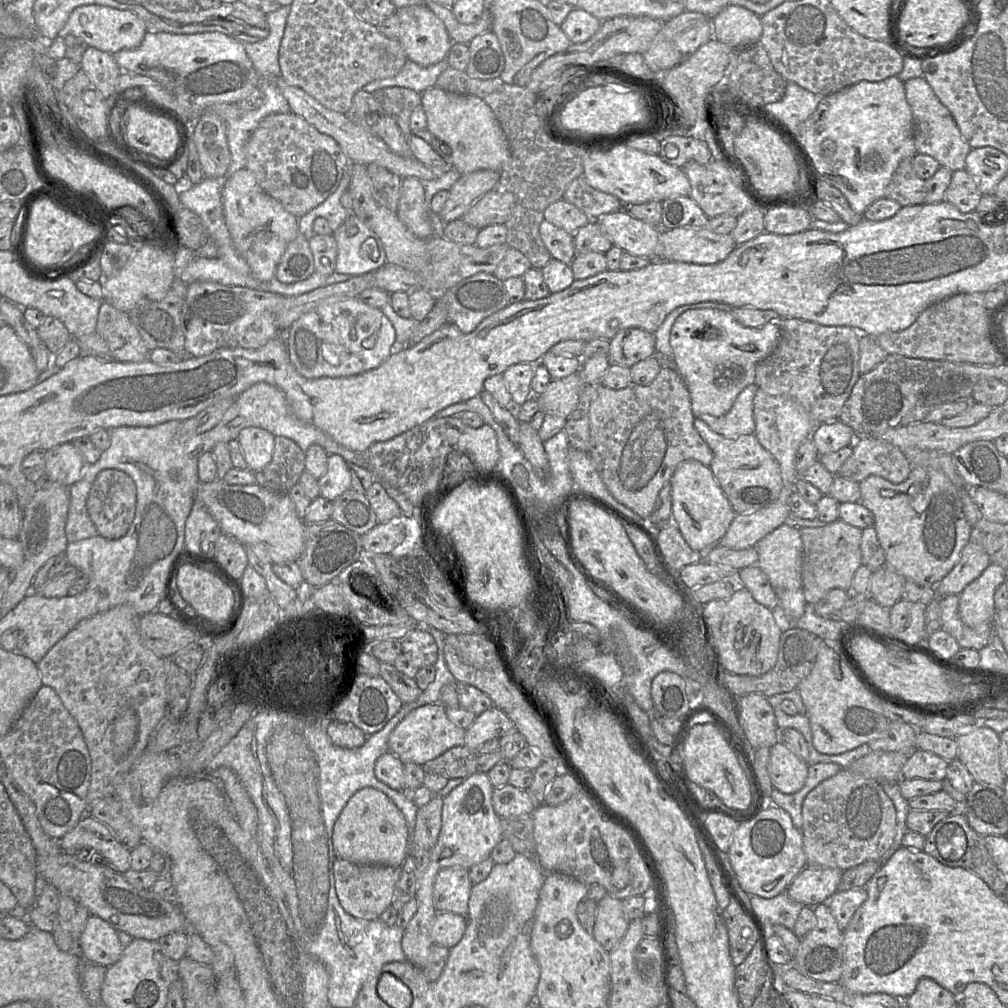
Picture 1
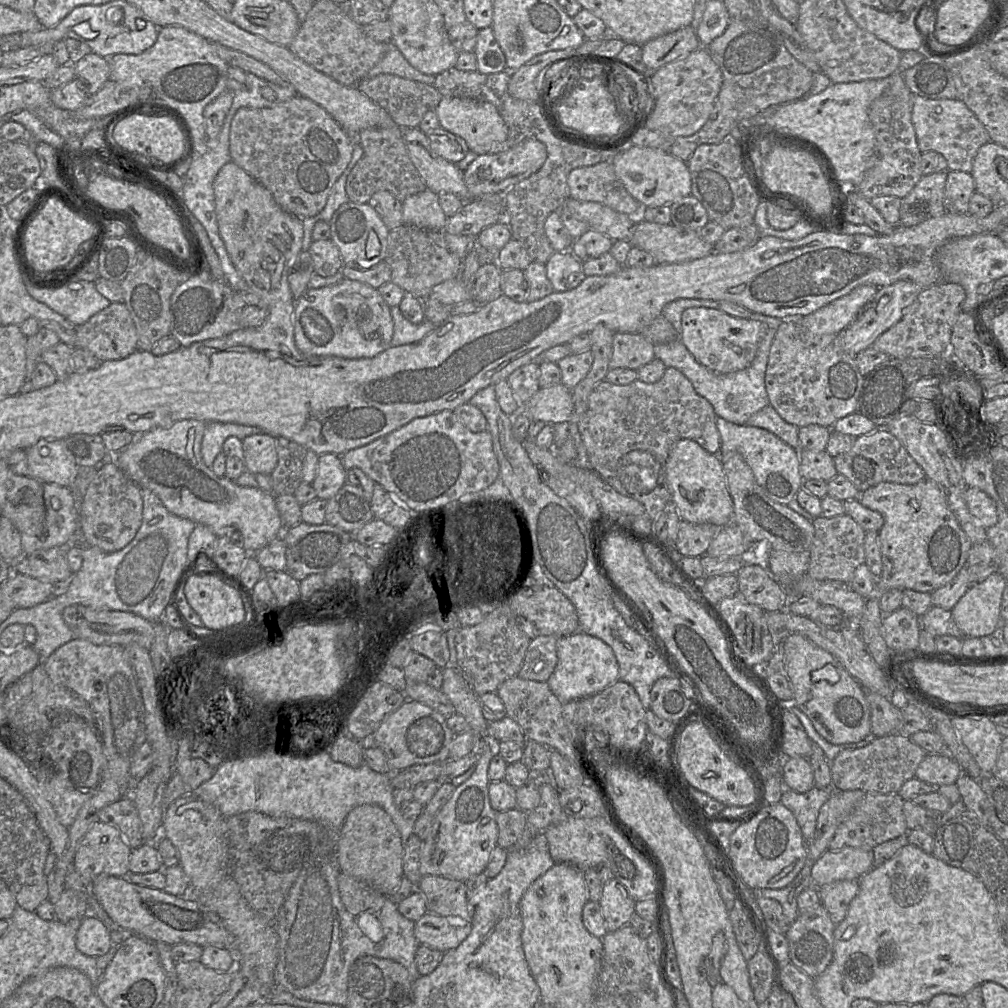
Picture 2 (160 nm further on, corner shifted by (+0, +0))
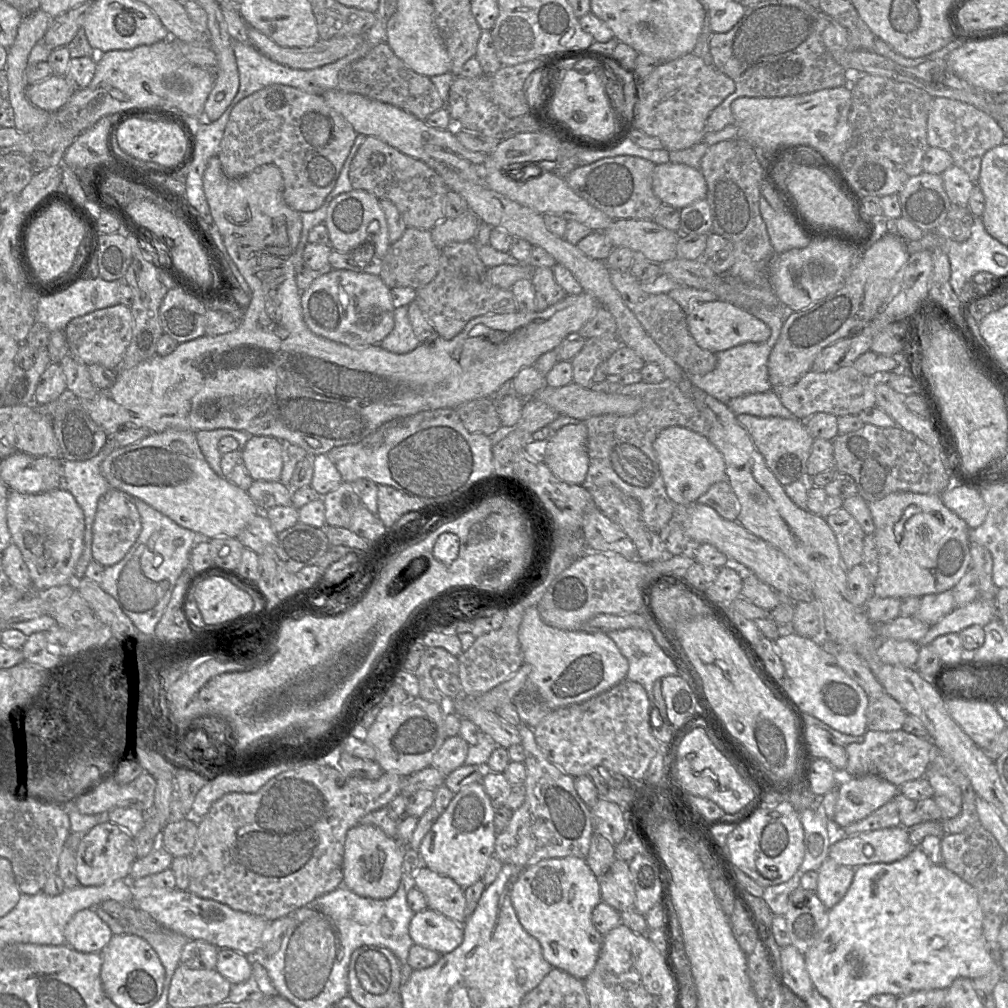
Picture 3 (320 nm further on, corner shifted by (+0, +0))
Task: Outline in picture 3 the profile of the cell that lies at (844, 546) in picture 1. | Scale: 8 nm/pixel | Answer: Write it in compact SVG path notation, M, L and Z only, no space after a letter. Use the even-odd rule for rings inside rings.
M841 508L832 512L825 520L836 537L844 567L849 570L863 563L866 534L855 518Z

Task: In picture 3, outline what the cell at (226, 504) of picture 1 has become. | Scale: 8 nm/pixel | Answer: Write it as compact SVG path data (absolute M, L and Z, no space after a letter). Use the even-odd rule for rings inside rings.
M177 429L151 433L139 442L113 450L101 463L101 474L112 488L143 500L181 527L196 532L199 538L237 538L259 513L258 508L247 491L233 484L228 478L217 475L210 468L200 450L195 434L196 432Z

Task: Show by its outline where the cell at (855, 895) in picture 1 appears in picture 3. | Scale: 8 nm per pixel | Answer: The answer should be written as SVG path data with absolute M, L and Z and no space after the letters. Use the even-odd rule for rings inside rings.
M827 857L818 869L816 895L829 910L848 891L854 878L855 868L841 865Z

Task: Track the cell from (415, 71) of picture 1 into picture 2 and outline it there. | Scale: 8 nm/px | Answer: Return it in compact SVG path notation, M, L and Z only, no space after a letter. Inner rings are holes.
M391 40L385 43L387 43L387 50L384 56L367 73L365 78L371 79L379 74L392 74L425 84L432 85L434 83L435 76L424 74L411 66Z

